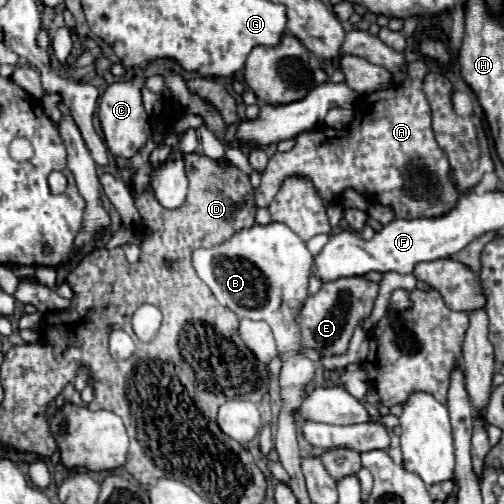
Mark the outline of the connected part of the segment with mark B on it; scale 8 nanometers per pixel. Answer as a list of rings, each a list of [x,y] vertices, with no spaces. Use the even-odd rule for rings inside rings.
[[[256,223],[250,229],[240,229],[222,245],[196,249],[192,261],[198,277],[212,289],[222,305],[232,309],[240,319],[260,319],[272,327],[278,345],[278,357],[282,361],[278,375],[282,397],[280,417],[294,417],[296,421],[296,411],[300,409],[306,387],[312,383],[318,367],[318,363],[304,357],[300,325],[296,321],[304,301],[308,299],[308,279],[312,269],[312,255],[306,249],[306,243],[284,223]]]

